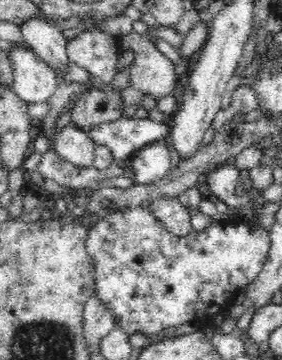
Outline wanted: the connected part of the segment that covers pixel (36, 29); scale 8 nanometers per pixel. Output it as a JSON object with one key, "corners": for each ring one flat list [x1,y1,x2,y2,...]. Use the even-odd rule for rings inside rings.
{"corners":[[33,18,20,26,23,44,33,49,56,73,57,82,66,82,66,69,72,64,67,53,68,41,54,24,43,19]]}

